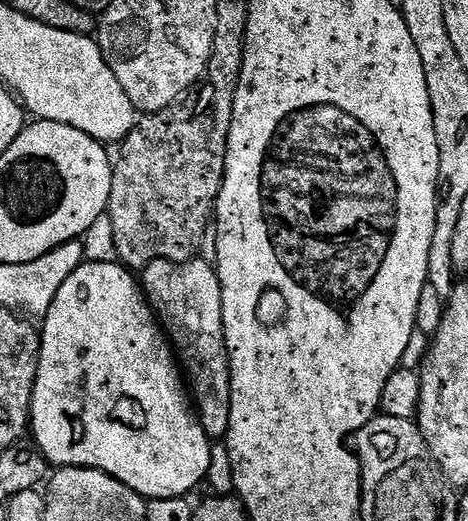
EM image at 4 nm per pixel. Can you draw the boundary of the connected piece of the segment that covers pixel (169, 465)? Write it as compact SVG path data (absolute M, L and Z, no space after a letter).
M117 261L82 263L55 293L43 323L31 436L46 462L54 468L99 469L123 481L147 501L185 497L202 485L211 461L211 440L201 428L175 352L134 272Z

